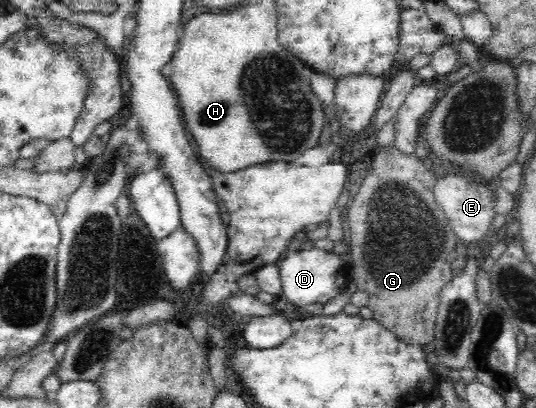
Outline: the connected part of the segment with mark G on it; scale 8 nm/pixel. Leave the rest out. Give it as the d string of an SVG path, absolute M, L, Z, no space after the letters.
M382 148L382 153L376 155L374 159L374 173L368 175L368 179L362 183L354 203L352 203L349 209L348 217L346 219L347 228L350 230L350 240L352 244L351 251L351 263L352 272L349 276L349 280L353 280L356 284L357 289L366 291L368 293L367 306L374 312L374 320L380 322L386 329L392 331L396 335L396 339L401 343L406 343L408 345L424 346L427 347L428 343L432 343L433 335L435 334L435 323L436 314L438 311L440 303L440 292L447 286L448 281L452 279L452 271L450 263L458 257L456 251L454 251L454 243L457 243L457 236L454 231L450 228L448 220L446 220L444 212L440 209L439 205L434 201L434 195L432 194L434 182L438 177L434 177L430 173L430 169L426 169L427 157L424 157L424 153L419 155L404 154L396 149L388 149L384 151Z

